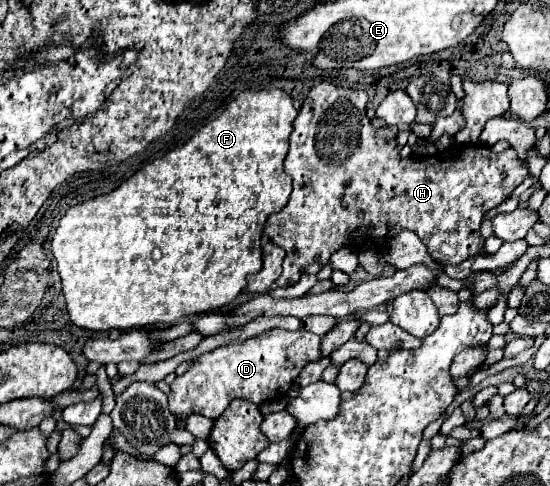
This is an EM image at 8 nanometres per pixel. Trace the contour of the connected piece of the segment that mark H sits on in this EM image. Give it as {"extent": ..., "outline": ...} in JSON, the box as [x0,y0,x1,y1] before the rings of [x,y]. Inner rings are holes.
{"extent":[264,82,528,286],"outline":[[[328,82],[316,84],[302,102],[290,136],[290,152],[284,160],[284,172],[292,176],[294,190],[286,208],[272,214],[264,226],[264,234],[286,250],[284,272],[276,280],[276,286],[292,286],[304,274],[318,274],[318,270],[328,264],[332,252],[344,246],[346,234],[354,228],[362,230],[358,246],[374,248],[382,248],[394,234],[406,228],[416,228],[430,256],[444,264],[460,264],[472,256],[486,254],[484,238],[480,236],[484,214],[506,200],[528,176],[528,168],[518,160],[514,148],[496,154],[484,144],[462,144],[432,156],[402,158],[396,148],[398,128],[374,128],[366,118],[366,102],[368,94],[364,90],[340,88]]]}

